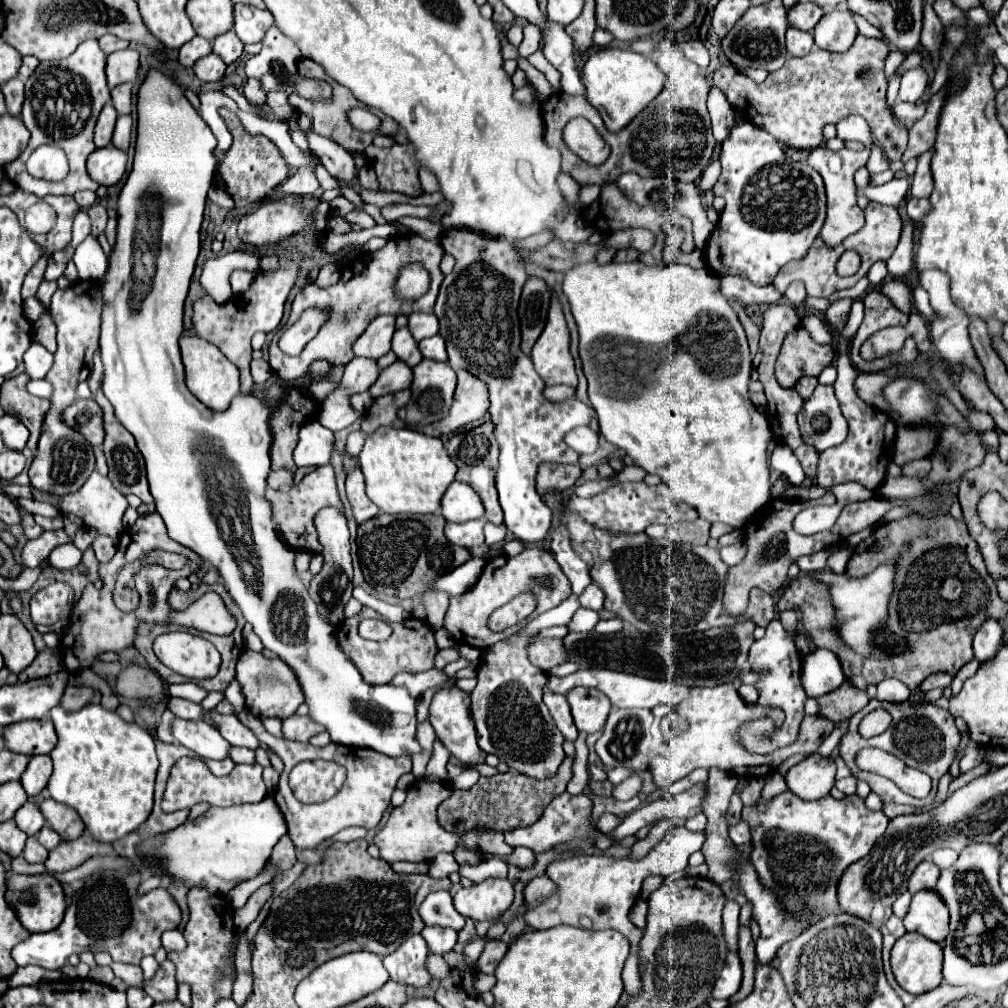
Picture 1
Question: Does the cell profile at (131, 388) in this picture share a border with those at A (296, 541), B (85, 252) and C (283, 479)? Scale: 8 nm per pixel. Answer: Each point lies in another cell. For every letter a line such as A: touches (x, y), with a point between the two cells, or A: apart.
A: touches (275, 524)
B: touches (106, 269)
C: touches (266, 477)

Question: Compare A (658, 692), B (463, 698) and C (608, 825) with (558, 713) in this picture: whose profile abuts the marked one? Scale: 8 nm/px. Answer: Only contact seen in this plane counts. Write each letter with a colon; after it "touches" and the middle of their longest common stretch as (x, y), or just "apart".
A: touches (554, 691)
B: apart
C: apart

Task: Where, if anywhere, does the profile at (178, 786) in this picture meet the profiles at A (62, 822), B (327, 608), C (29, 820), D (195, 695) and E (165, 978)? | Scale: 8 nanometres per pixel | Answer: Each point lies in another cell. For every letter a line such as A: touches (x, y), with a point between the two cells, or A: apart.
A: apart
B: apart
C: apart
D: apart
E: apart

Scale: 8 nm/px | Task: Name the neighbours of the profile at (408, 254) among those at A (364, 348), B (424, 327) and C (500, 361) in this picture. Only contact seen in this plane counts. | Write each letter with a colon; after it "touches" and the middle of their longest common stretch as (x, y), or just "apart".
A: touches (365, 330)
B: touches (420, 311)
C: touches (437, 294)

